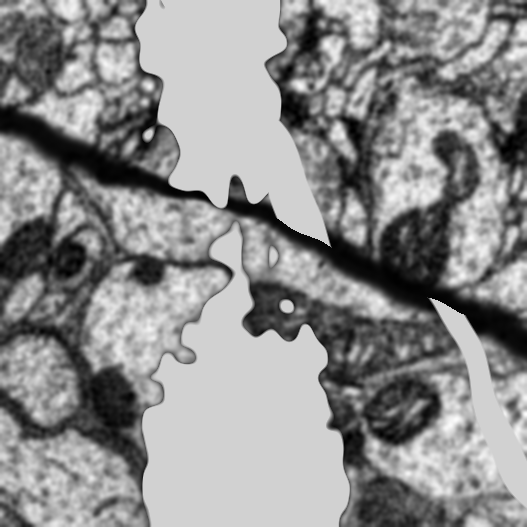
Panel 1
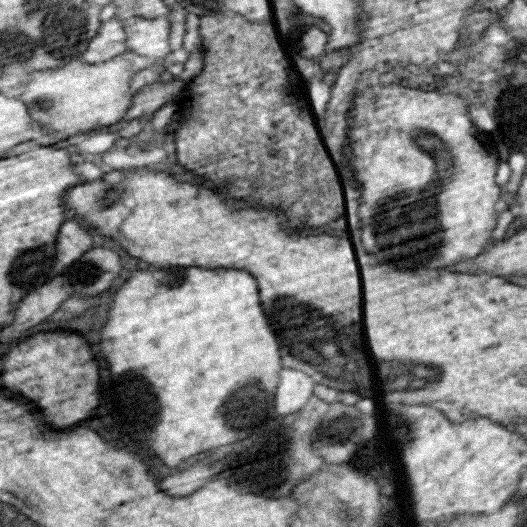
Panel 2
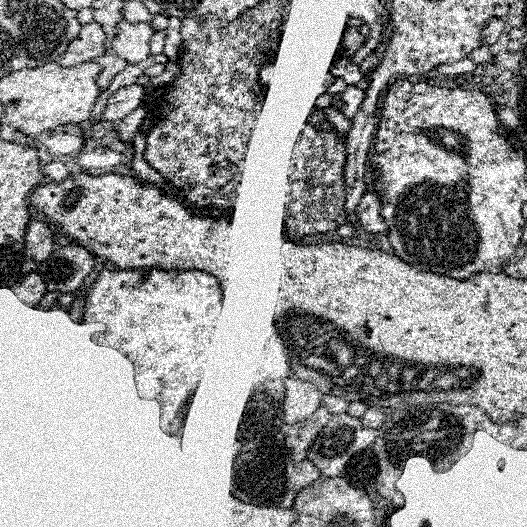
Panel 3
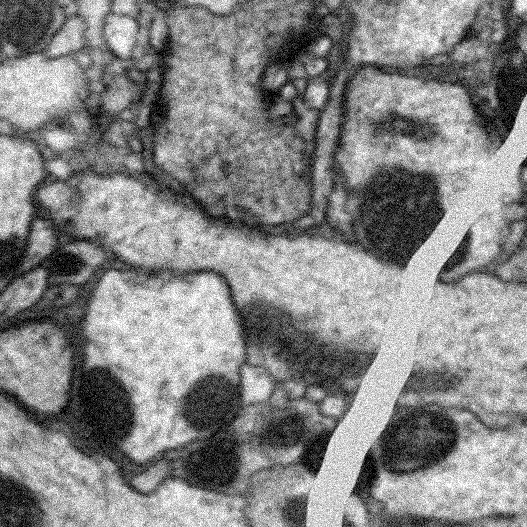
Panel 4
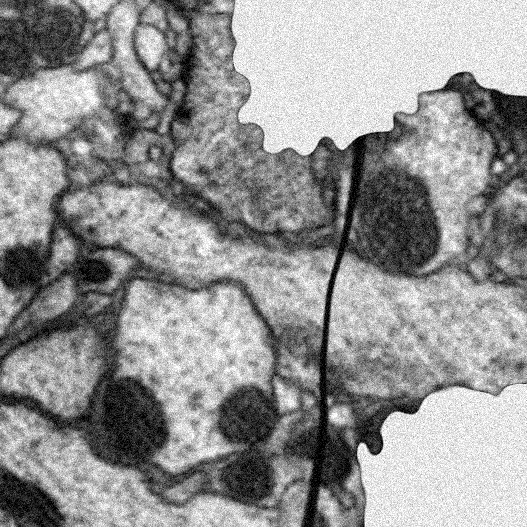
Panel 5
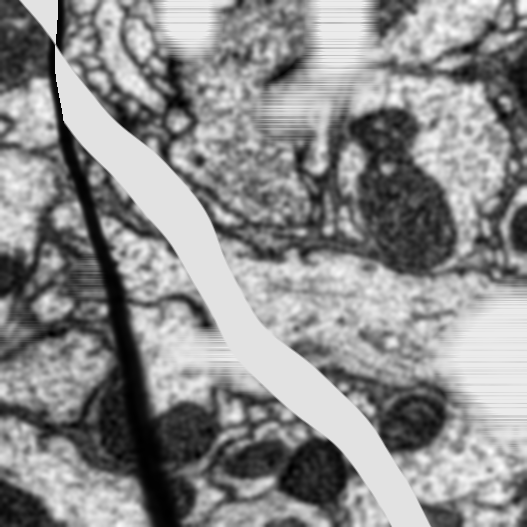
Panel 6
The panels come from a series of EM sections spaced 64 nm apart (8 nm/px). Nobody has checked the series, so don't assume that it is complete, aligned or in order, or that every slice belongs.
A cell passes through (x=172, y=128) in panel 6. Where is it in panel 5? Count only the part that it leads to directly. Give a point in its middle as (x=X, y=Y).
(x=180, y=129)

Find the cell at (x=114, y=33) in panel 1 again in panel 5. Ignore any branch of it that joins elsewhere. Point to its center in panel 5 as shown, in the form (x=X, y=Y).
(x=155, y=15)

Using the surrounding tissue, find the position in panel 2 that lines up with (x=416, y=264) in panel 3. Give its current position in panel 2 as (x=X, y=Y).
(x=383, y=262)

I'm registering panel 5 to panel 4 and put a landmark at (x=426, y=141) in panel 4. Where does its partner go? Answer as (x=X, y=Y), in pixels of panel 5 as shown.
(x=419, y=145)

